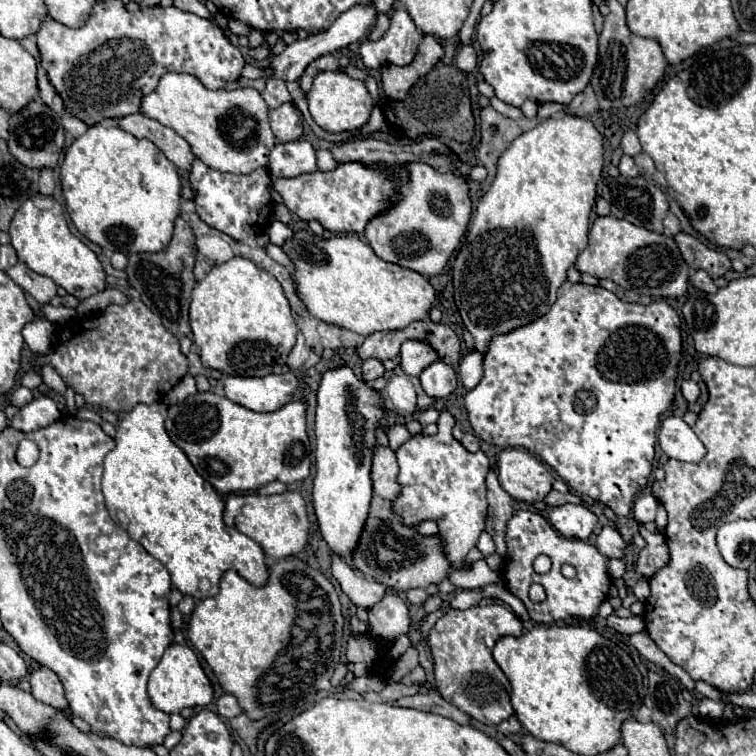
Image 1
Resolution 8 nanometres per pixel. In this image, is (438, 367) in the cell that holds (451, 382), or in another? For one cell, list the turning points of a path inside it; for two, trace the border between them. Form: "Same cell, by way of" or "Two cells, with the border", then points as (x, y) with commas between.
Same cell, by way of (448, 373)

